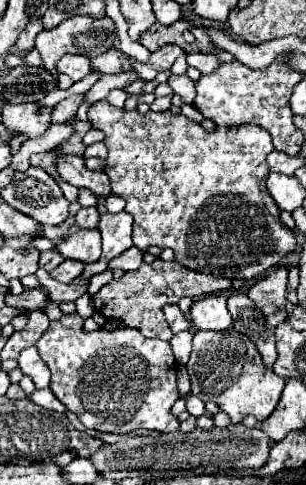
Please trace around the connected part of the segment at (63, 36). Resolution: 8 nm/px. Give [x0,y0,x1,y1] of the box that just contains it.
[36,16,118,83]

